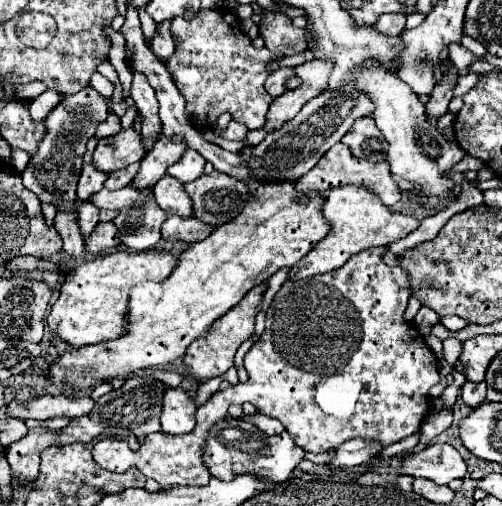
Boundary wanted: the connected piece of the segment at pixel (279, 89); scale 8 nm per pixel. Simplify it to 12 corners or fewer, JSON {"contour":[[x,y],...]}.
{"contour":[[280,68],[266,78],[266,92],[272,98],[286,92],[284,82],[294,68]]}

